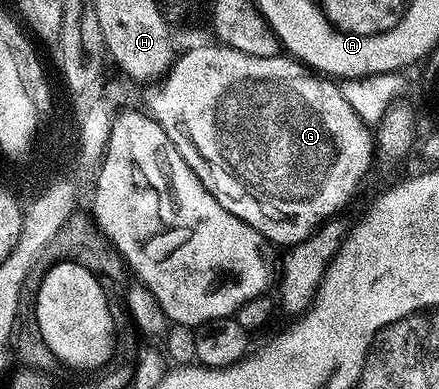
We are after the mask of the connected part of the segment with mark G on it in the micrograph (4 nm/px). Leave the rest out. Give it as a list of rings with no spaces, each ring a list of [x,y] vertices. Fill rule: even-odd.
[[[225,45],[192,47],[183,52],[183,55],[181,52],[175,58],[174,66],[170,68],[161,82],[162,88],[151,97],[150,107],[148,106],[149,114],[153,115],[154,120],[162,126],[164,133],[168,133],[168,137],[176,145],[176,149],[187,157],[194,157],[194,154],[198,154],[210,166],[210,171],[214,174],[215,184],[213,183],[213,186],[227,200],[235,199],[238,203],[247,203],[247,207],[241,208],[240,211],[242,219],[253,225],[271,244],[296,244],[318,230],[327,219],[335,218],[339,214],[338,210],[357,193],[362,178],[369,173],[370,166],[374,163],[374,157],[376,158],[375,132],[358,116],[356,109],[352,109],[352,105],[348,105],[341,86],[333,78],[315,73],[305,63],[282,53],[270,57],[256,57]]]

